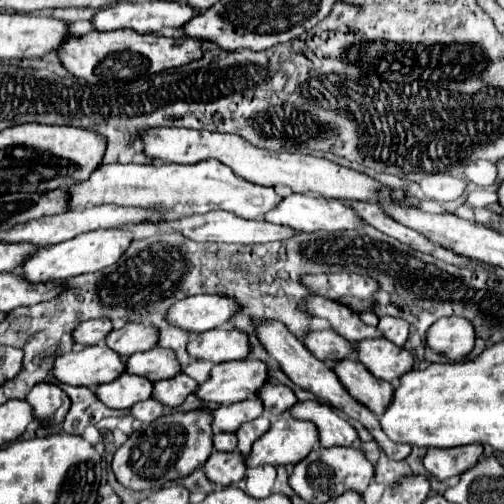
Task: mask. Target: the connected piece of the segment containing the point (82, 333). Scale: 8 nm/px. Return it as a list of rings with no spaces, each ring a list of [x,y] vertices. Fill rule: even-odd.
[[[98,318],[98,320],[90,320],[90,322],[82,322],[76,330],[74,330],[74,340],[82,346],[94,346],[100,340],[104,340],[108,334],[112,332],[112,322],[106,318]]]

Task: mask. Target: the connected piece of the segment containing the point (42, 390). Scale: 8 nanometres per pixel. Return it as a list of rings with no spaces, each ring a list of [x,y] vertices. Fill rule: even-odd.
[[[50,382],[36,384],[30,390],[26,402],[34,408],[36,418],[42,422],[62,422],[70,408],[68,394]]]

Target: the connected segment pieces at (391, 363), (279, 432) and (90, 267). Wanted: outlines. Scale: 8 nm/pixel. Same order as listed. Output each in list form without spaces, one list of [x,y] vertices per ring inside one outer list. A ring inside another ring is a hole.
[[[386,338],[360,340],[356,342],[356,348],[358,360],[380,380],[396,382],[406,372],[414,370],[414,356]]]
[[[290,414],[280,416],[274,420],[270,432],[254,444],[254,452],[246,456],[246,466],[298,464],[318,444],[318,436],[318,428],[310,420],[298,420]]]
[[[128,228],[122,230],[94,230],[86,234],[78,234],[72,240],[42,248],[22,266],[22,276],[32,282],[48,282],[48,280],[68,280],[86,272],[98,272],[116,264],[128,246],[134,242],[134,234]]]

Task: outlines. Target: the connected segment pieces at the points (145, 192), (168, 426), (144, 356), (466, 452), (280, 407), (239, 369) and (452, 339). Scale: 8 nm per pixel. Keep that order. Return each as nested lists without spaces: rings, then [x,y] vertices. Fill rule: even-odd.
[[[202,160],[198,164],[102,164],[94,170],[86,184],[68,188],[70,206],[84,208],[88,204],[116,204],[116,206],[142,206],[162,208],[166,216],[184,218],[192,214],[206,214],[212,210],[228,210],[246,218],[264,218],[266,212],[274,210],[282,196],[274,188],[252,184],[236,176],[230,168],[218,160]]]
[[[206,408],[192,412],[166,414],[148,424],[148,428],[134,432],[126,444],[114,454],[114,474],[120,484],[132,490],[158,490],[164,484],[192,474],[212,454],[212,412]]]
[[[160,346],[152,348],[148,352],[138,352],[138,354],[130,356],[126,366],[128,366],[130,374],[146,376],[152,382],[172,378],[172,376],[180,374],[180,370],[182,370],[174,350],[160,348]]]
[[[468,444],[466,448],[428,448],[424,466],[434,478],[446,480],[472,468],[482,458],[482,452],[484,448],[480,444]]]
[[[266,384],[266,388],[262,388],[260,392],[260,398],[264,402],[264,408],[272,414],[284,414],[288,412],[296,402],[298,398],[294,396],[294,392],[288,388],[288,386],[282,386],[282,384]]]
[[[256,358],[232,360],[218,364],[210,380],[200,384],[198,398],[214,404],[234,404],[250,396],[256,396],[258,390],[270,380],[268,366]]]
[[[440,318],[428,330],[428,346],[452,360],[462,360],[474,350],[474,326],[466,318]]]

